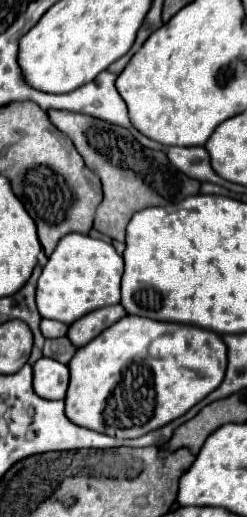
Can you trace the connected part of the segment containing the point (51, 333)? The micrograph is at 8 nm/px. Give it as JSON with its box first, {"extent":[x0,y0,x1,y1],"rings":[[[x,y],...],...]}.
{"extent":[40,319,68,339],"rings":[[[42,319],[40,323],[40,331],[46,339],[56,339],[56,337],[64,337],[68,331],[68,325],[60,323],[60,321],[52,321],[52,319]]]}

